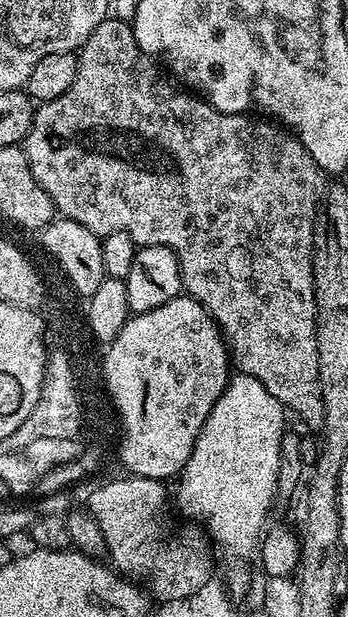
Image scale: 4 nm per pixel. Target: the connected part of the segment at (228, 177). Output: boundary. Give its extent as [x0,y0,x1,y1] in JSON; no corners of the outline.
[22,17,324,428]

